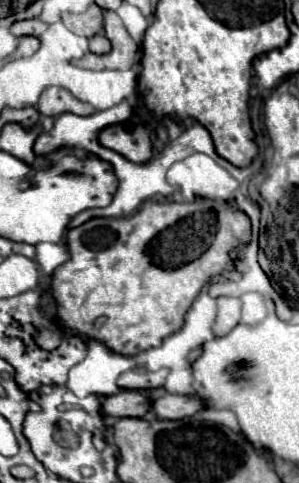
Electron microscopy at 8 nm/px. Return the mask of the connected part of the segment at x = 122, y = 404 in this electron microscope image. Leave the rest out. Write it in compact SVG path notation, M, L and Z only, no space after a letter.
M120 391L110 397L102 397L102 413L110 417L142 417L150 409L150 401L138 391Z

